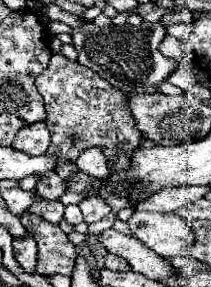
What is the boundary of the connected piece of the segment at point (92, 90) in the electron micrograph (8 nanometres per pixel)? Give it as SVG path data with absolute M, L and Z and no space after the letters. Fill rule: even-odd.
M53 54L47 70L37 76L35 86L45 100L45 124L51 132L51 146L47 154L59 156L57 164L67 161L75 163L80 148L99 146L107 160L113 160L111 170L127 170L127 162L131 160L131 154L141 146L143 134L139 134L135 128L129 98L123 92L115 90L87 66L67 60L63 54Z

